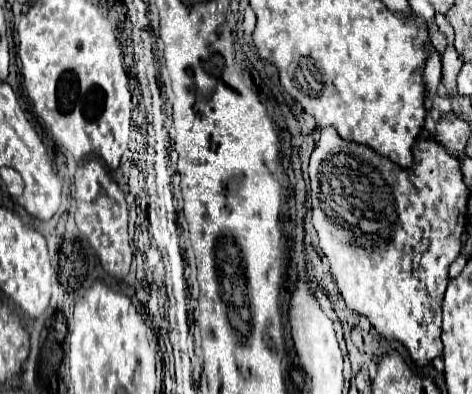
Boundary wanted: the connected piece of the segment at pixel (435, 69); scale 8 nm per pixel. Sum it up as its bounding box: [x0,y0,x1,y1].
[424,50,442,94]

